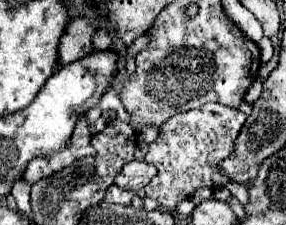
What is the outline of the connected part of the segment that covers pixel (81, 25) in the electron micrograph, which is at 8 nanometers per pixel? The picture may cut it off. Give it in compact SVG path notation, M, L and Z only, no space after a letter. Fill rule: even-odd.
M75 18L67 22L67 30L59 40L59 64L71 64L87 56L91 48L91 36L97 28L91 26L85 18Z

